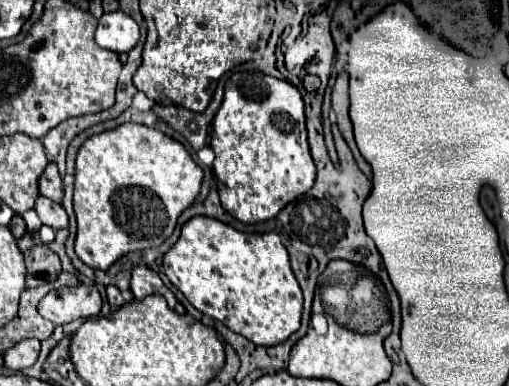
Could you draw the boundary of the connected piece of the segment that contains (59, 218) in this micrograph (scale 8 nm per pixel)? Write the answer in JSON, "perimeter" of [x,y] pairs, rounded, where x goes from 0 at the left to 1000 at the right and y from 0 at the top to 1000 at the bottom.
{"perimeter":[[[75,508],[75,523],[67,528],[67,544],[71,544],[75,565],[90,585],[102,585],[106,596],[118,596],[118,591],[134,585],[134,560],[130,560],[126,539],[114,523],[98,523],[90,508]]]}

